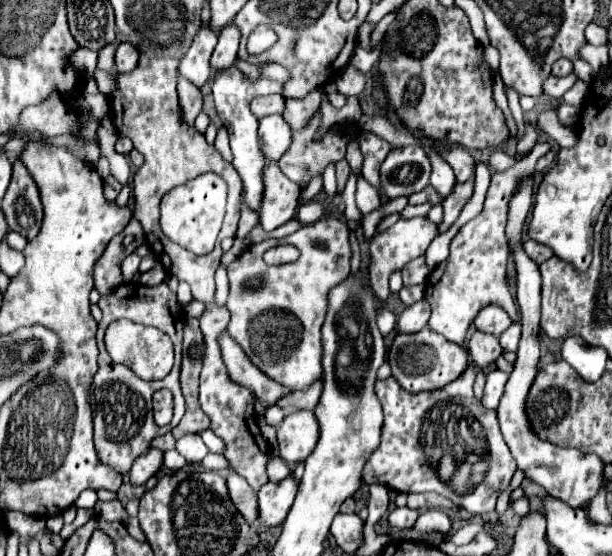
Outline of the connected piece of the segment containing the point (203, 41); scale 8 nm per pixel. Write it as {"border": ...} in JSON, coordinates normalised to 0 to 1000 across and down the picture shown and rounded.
{"border":[[[330,43],[324,65],[317,68],[310,90],[304,94],[304,101],[297,104],[297,112],[291,119],[294,137],[301,137],[317,155],[330,158],[346,133],[343,101],[346,101],[350,86],[353,86],[353,65],[340,43]]]}

